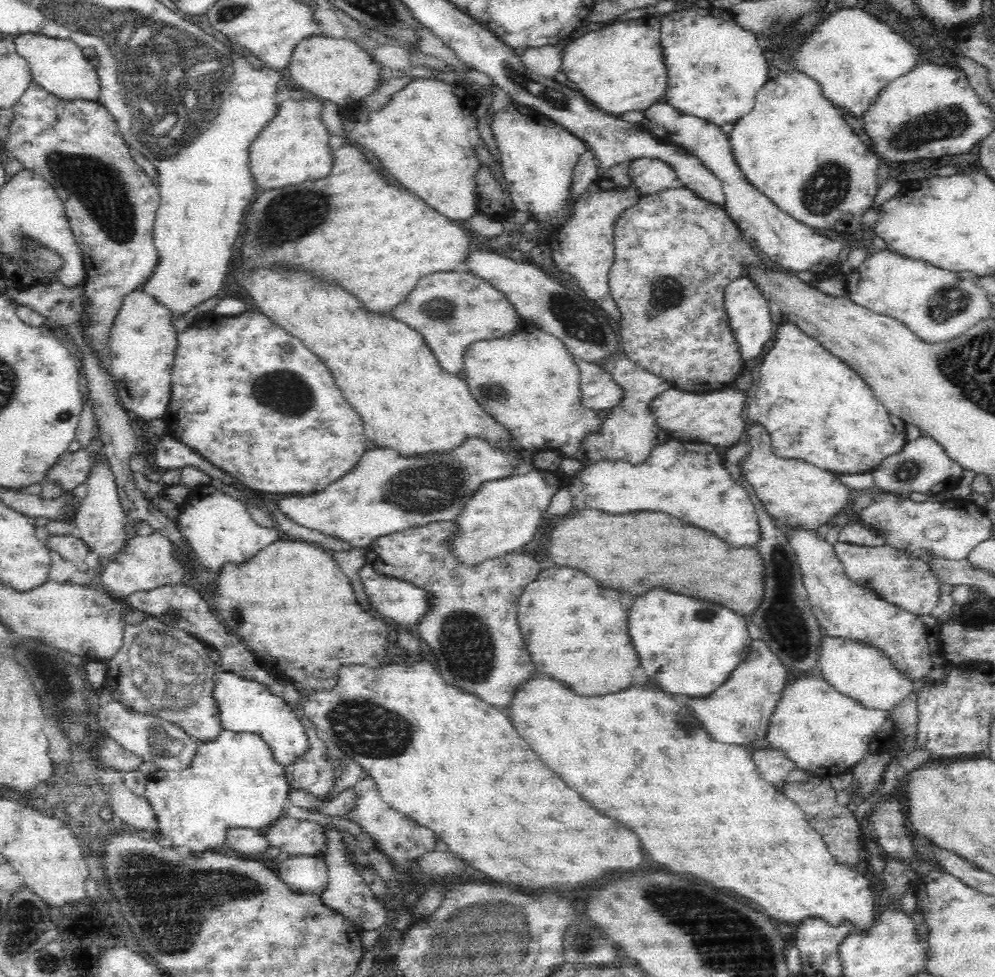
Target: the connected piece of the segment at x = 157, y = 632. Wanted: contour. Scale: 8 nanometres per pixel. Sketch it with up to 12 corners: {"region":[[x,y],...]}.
{"region":[[148,614],[104,687],[198,742],[222,732],[207,644]]}

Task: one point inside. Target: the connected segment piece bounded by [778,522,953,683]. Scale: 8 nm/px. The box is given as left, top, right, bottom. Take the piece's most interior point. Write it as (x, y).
(843, 608)

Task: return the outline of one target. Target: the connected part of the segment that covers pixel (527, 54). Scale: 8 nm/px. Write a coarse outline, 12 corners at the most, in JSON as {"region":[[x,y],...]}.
{"region":[[564,44],[524,48],[522,62],[538,76],[554,79]]}

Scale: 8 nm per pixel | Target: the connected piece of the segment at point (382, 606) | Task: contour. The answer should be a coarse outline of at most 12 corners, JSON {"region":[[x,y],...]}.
{"region":[[365,564],[358,573],[373,610],[415,626],[426,591]]}

